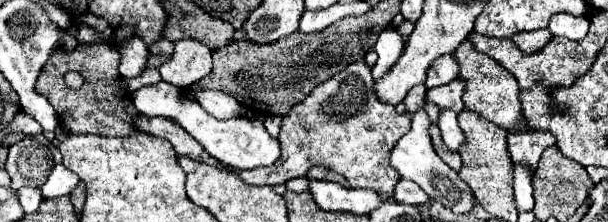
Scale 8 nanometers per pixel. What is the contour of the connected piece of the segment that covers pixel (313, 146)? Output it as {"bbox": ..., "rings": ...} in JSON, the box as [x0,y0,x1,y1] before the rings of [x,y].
{"bbox":[233,60,411,198],"rings":[[[357,60],[349,64],[345,70],[339,74],[331,76],[327,82],[321,82],[311,90],[311,94],[291,106],[289,114],[283,116],[281,122],[281,134],[279,134],[279,144],[281,144],[281,156],[279,160],[269,166],[269,168],[253,168],[253,170],[233,170],[239,174],[239,178],[247,184],[285,184],[291,178],[303,178],[307,176],[307,170],[313,166],[325,166],[329,170],[335,170],[337,174],[343,174],[351,188],[365,188],[365,190],[375,190],[379,198],[389,198],[393,196],[393,188],[399,182],[399,174],[387,164],[387,158],[395,146],[395,142],[411,130],[411,116],[409,114],[397,114],[395,106],[379,102],[375,90],[373,90],[373,76],[369,66],[363,60]]]}

